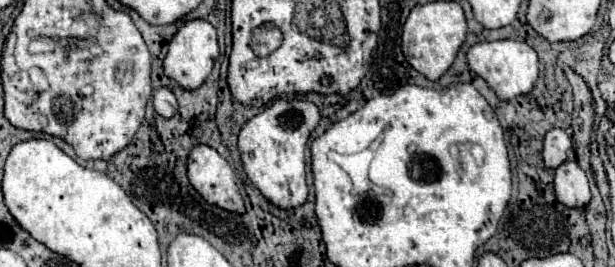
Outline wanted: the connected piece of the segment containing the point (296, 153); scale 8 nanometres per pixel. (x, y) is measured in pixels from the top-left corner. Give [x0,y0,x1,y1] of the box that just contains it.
[238,99,320,209]

